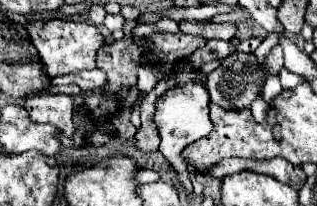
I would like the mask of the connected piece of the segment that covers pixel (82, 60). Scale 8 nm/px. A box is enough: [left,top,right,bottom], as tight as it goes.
[26,18,104,76]

